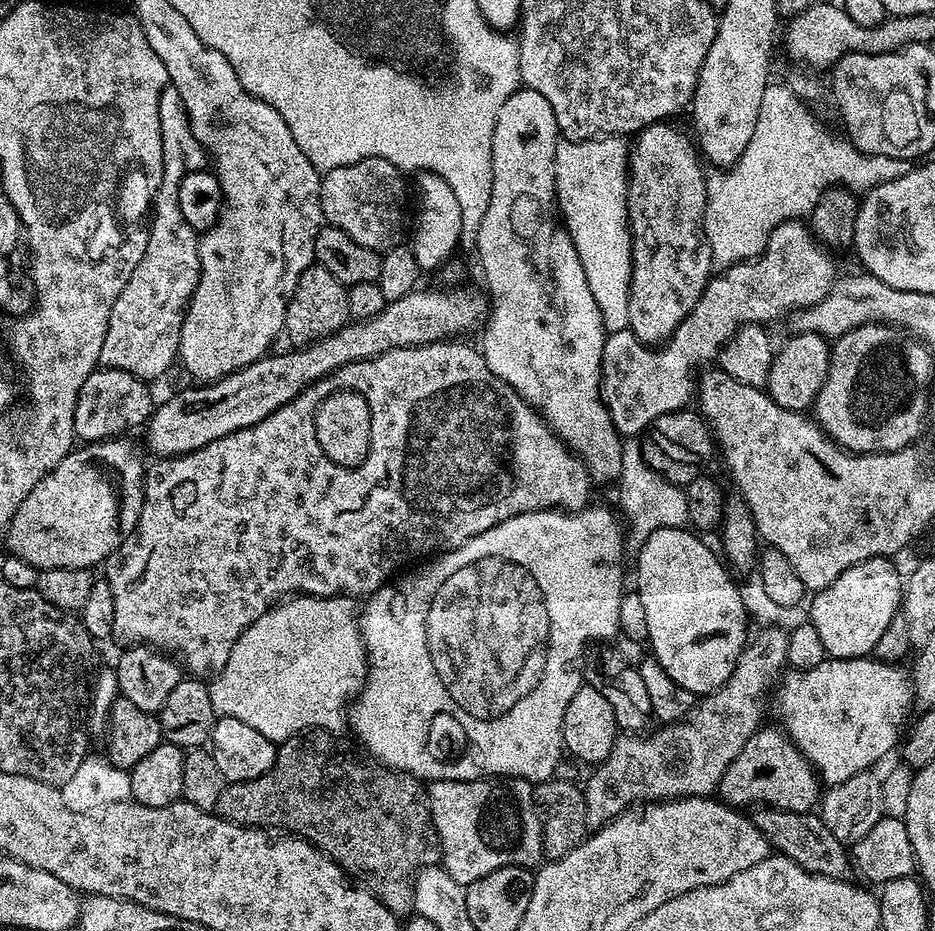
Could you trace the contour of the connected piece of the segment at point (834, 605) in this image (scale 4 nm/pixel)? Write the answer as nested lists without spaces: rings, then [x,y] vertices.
[[[879,556],[866,562],[858,562],[850,566],[850,570],[842,570],[830,586],[815,593],[810,600],[810,623],[818,630],[818,638],[822,638],[825,653],[834,660],[858,660],[867,657],[872,647],[882,638],[886,626],[901,611],[902,608],[902,572],[892,565],[891,559]]]

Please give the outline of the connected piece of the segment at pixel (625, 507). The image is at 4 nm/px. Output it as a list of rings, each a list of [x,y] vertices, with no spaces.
[[[625,450],[622,454],[618,487],[621,508],[619,511],[626,521],[626,544],[629,549],[639,549],[640,545],[646,542],[646,538],[654,534],[654,530],[682,528],[689,523],[684,488],[679,484],[671,484],[669,480],[663,480],[644,461],[644,456],[639,450]]]

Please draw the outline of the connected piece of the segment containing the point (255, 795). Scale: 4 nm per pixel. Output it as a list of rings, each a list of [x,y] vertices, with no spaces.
[[[309,730],[283,741],[276,749],[274,766],[270,766],[262,778],[225,783],[214,809],[215,815],[243,828],[279,830],[305,837],[340,865],[349,877],[367,885],[391,912],[411,913],[416,873],[421,868],[439,865],[442,860],[440,839],[432,825],[427,787],[413,773],[385,768],[367,755],[356,753],[346,741],[336,739],[333,733]]]

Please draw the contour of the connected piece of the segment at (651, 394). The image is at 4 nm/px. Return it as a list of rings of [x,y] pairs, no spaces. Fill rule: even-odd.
[[[788,220],[772,231],[758,256],[713,275],[694,310],[663,344],[643,344],[627,327],[607,333],[602,350],[600,394],[621,437],[639,437],[654,418],[687,409],[698,388],[694,373],[711,365],[743,324],[768,326],[771,320],[780,320],[784,315],[785,319],[793,312],[822,302],[838,279],[832,256],[835,255],[822,247],[807,223]]]

